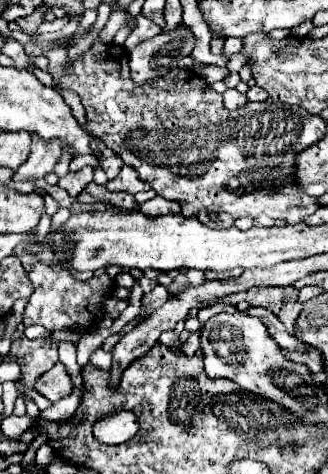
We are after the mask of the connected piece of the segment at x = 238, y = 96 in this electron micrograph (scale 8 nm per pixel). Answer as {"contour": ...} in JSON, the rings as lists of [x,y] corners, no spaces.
{"contour":[[[227,89],[223,93],[223,103],[225,103],[225,107],[229,111],[235,111],[235,109],[239,109],[239,107],[243,107],[247,103],[247,97],[243,93],[239,93],[237,89]]]}

